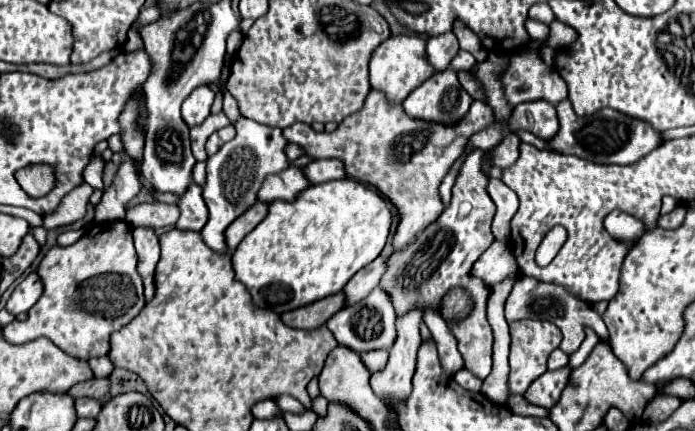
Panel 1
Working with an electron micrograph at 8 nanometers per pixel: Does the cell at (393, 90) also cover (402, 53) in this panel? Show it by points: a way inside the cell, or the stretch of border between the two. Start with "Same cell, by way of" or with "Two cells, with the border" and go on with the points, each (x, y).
Same cell, by way of (398, 74)

